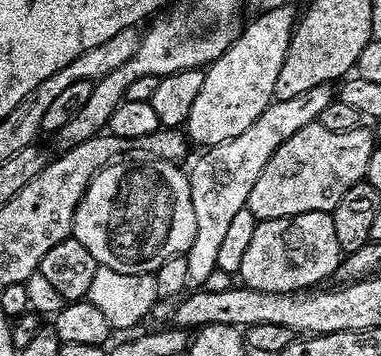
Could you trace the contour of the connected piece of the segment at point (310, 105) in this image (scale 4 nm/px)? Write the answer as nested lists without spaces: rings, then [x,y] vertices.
[[[332,85],[316,86],[307,92],[299,92],[299,96],[291,96],[291,100],[274,100],[251,124],[251,128],[223,144],[215,144],[204,151],[205,154],[193,170],[188,171],[191,188],[191,204],[195,208],[195,240],[191,240],[191,248],[184,254],[187,260],[187,283],[190,287],[201,288],[217,270],[219,247],[227,237],[227,227],[240,210],[246,209],[251,196],[251,188],[255,188],[255,180],[259,180],[259,172],[271,160],[275,148],[283,144],[283,140],[291,140],[295,132],[304,126],[313,126],[317,122],[319,112],[334,101],[335,90]]]

